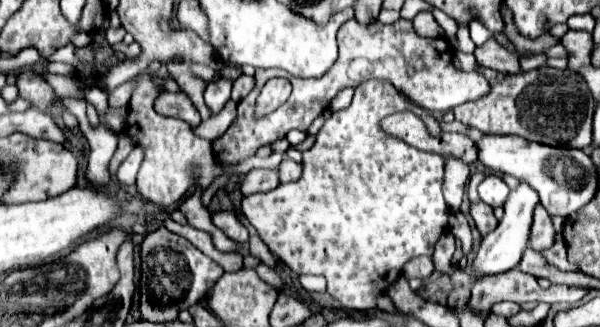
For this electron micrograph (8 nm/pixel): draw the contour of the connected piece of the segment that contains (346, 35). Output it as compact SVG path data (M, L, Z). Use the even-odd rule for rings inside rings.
M356 20L344 24L338 30L338 46L340 54L334 66L322 78L294 78L284 70L256 70L256 86L254 90L238 102L238 118L226 130L224 136L212 142L214 158L222 164L234 164L254 156L254 152L264 146L272 144L278 138L284 138L292 128L302 132L330 106L332 98L344 88L356 88L360 82L378 78L388 80L392 86L402 90L412 102L424 106L430 112L448 112L458 104L478 100L490 92L490 84L480 74L466 74L452 66L452 46L446 38L420 38L412 22L398 20L394 24L378 24L376 26L360 26ZM284 76L292 82L292 94L288 102L284 102L278 110L266 116L256 116L256 98L268 78Z

